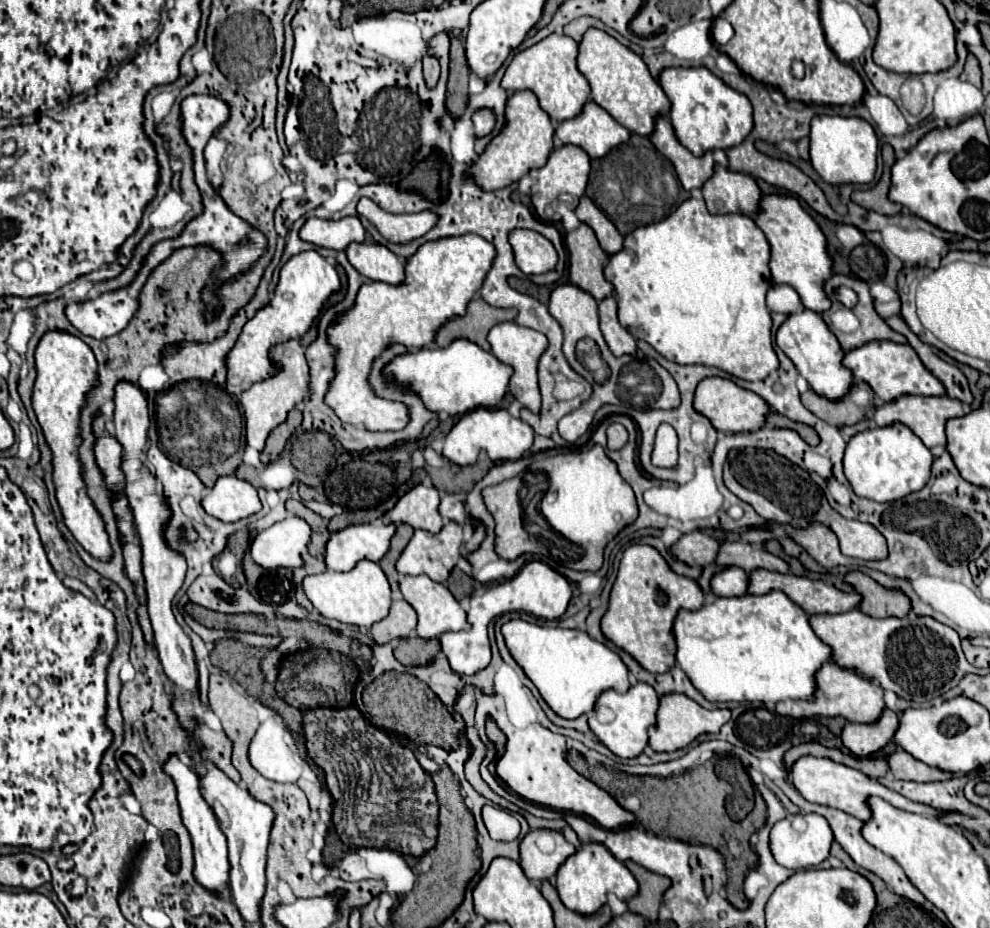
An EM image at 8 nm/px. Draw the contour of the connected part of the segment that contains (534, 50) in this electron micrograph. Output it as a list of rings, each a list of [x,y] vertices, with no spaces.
[[[550,33],[540,43],[514,55],[500,81],[500,87],[504,87],[508,93],[518,89],[532,91],[538,97],[540,107],[550,115],[552,121],[572,119],[580,113],[580,107],[584,107],[590,97],[590,85],[576,67],[576,55],[578,43],[572,37],[564,33]]]

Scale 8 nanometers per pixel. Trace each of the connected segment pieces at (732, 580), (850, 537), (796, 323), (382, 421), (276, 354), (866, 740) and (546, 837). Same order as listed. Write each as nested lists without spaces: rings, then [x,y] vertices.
[[[728,567],[712,577],[710,587],[718,597],[740,597],[746,593],[748,573],[740,567]]]
[[[826,499],[820,501],[818,523],[826,525],[834,531],[834,535],[838,537],[838,543],[840,543],[840,551],[848,557],[856,557],[856,559],[864,559],[864,561],[880,561],[880,559],[888,557],[886,541],[872,525],[860,523],[854,519],[852,521],[844,519],[828,505]]]
[[[802,309],[798,313],[788,315],[788,319],[780,325],[776,333],[776,345],[792,359],[798,373],[810,383],[812,391],[828,399],[840,399],[840,395],[848,393],[848,387],[852,385],[852,371],[848,371],[842,365],[844,353],[836,343],[836,337],[832,335],[832,331],[818,313]]]
[[[480,235],[442,237],[426,241],[406,259],[406,279],[400,285],[366,281],[350,309],[336,315],[328,325],[328,343],[336,349],[334,377],[324,395],[324,403],[344,423],[364,423],[370,431],[398,431],[408,423],[408,413],[402,403],[378,399],[366,383],[372,359],[392,341],[408,349],[426,347],[436,329],[454,315],[466,313],[466,303],[480,289],[484,275],[494,259],[494,247]]]
[[[292,339],[274,345],[268,353],[268,359],[276,367],[276,375],[254,383],[250,389],[246,389],[240,395],[240,403],[244,405],[244,415],[246,415],[246,443],[258,451],[264,449],[270,431],[286,419],[286,413],[296,403],[300,403],[306,397],[306,387],[308,387],[308,365],[304,359],[304,349],[298,341]]]
[[[884,709],[880,719],[874,723],[846,723],[842,729],[842,743],[858,757],[868,757],[870,753],[882,749],[896,731],[898,715]]]
[[[536,829],[520,843],[520,867],[528,879],[544,881],[550,879],[558,867],[576,853],[576,847],[564,839],[560,831]]]

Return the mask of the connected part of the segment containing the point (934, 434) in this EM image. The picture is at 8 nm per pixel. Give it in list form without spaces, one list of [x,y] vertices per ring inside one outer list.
[[[900,395],[898,399],[876,407],[872,419],[874,419],[874,423],[878,427],[886,427],[886,425],[892,425],[894,421],[900,421],[906,427],[910,427],[924,441],[926,447],[934,447],[934,445],[944,445],[944,439],[946,439],[946,435],[944,435],[944,423],[946,423],[946,419],[960,417],[960,415],[964,415],[964,407],[962,407],[962,403],[958,399],[950,399],[946,395],[942,395],[942,397]]]

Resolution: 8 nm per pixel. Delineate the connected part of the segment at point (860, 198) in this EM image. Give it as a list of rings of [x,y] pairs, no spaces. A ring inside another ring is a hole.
[[[884,171],[884,175],[880,177],[876,187],[872,187],[868,191],[854,191],[852,201],[864,209],[870,209],[870,211],[876,211],[882,215],[896,215],[900,211],[900,205],[896,205],[894,201],[888,199],[888,185],[890,185],[888,171]]]

